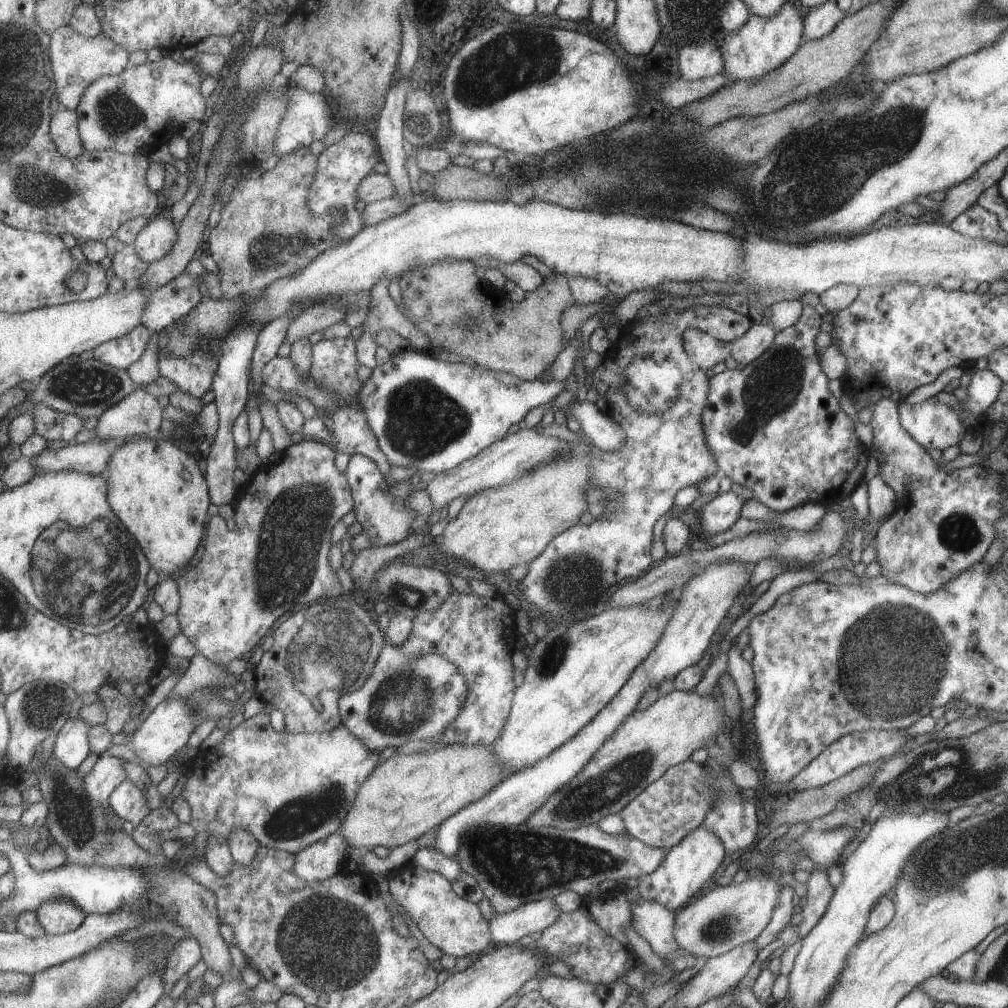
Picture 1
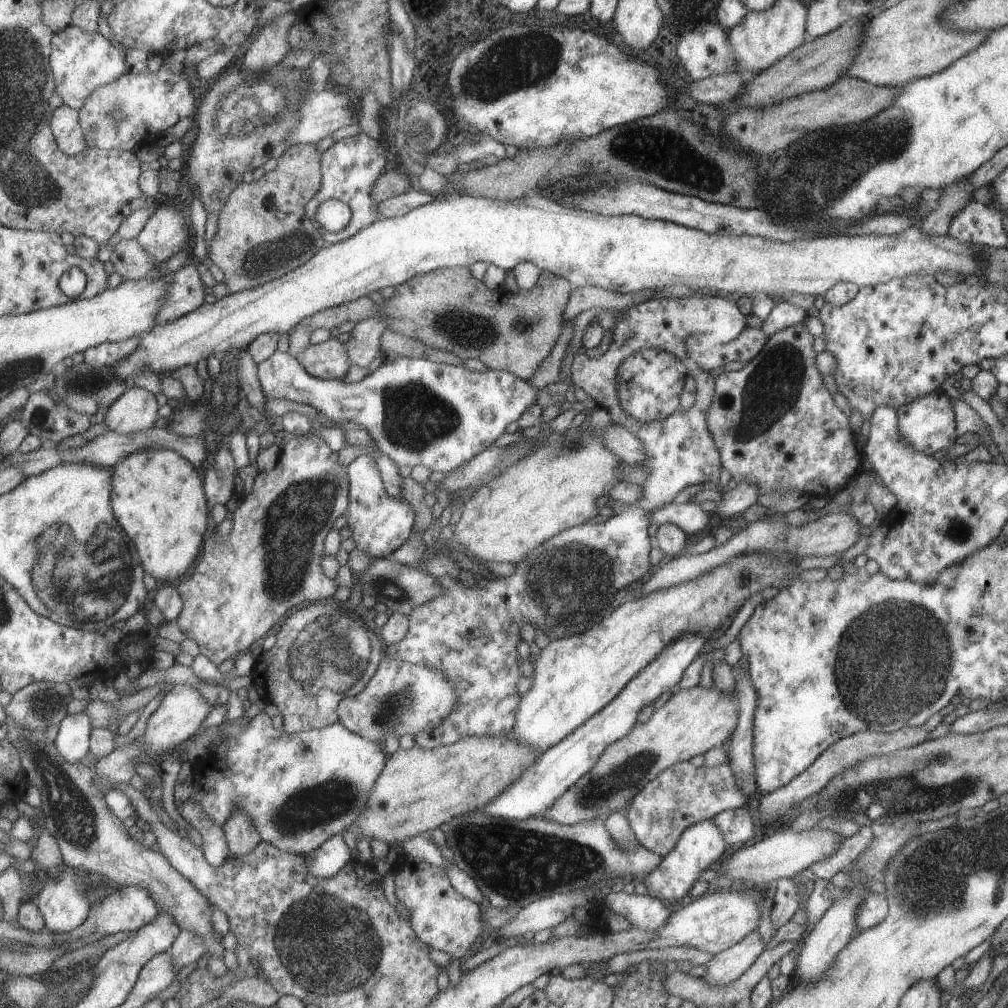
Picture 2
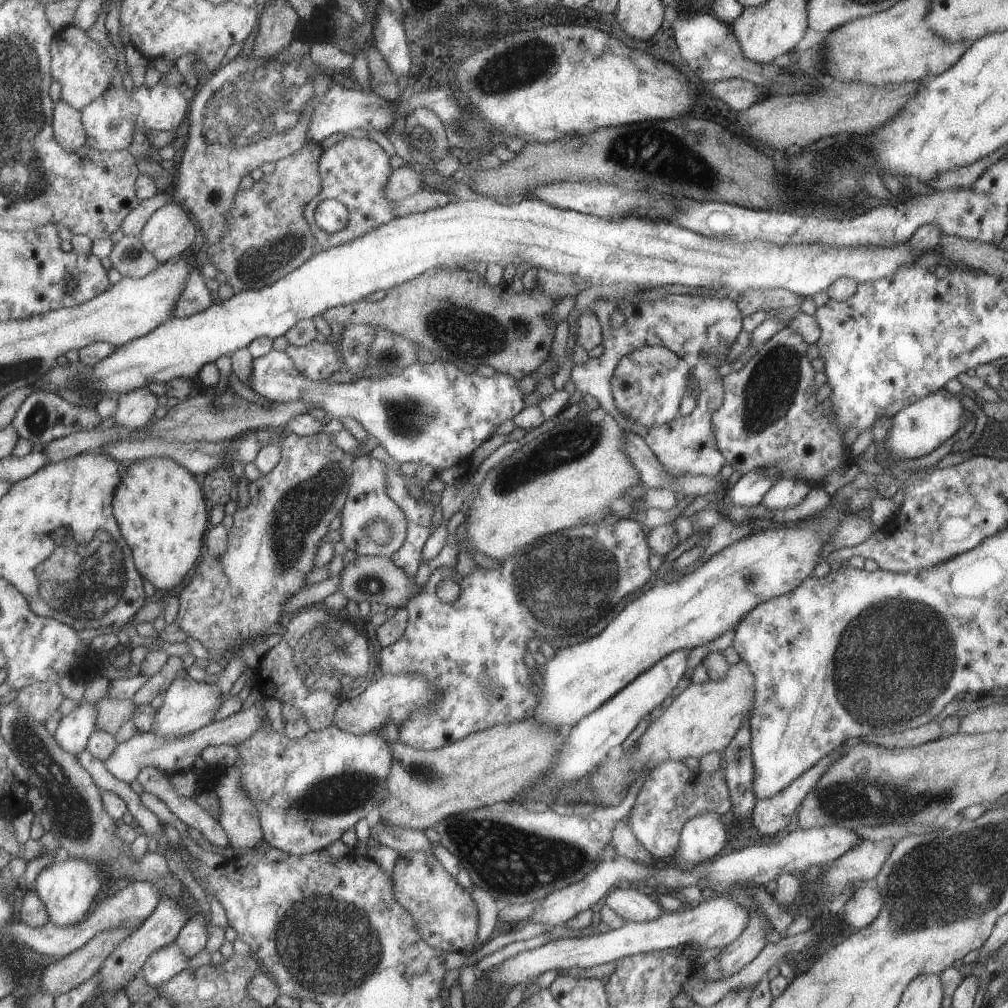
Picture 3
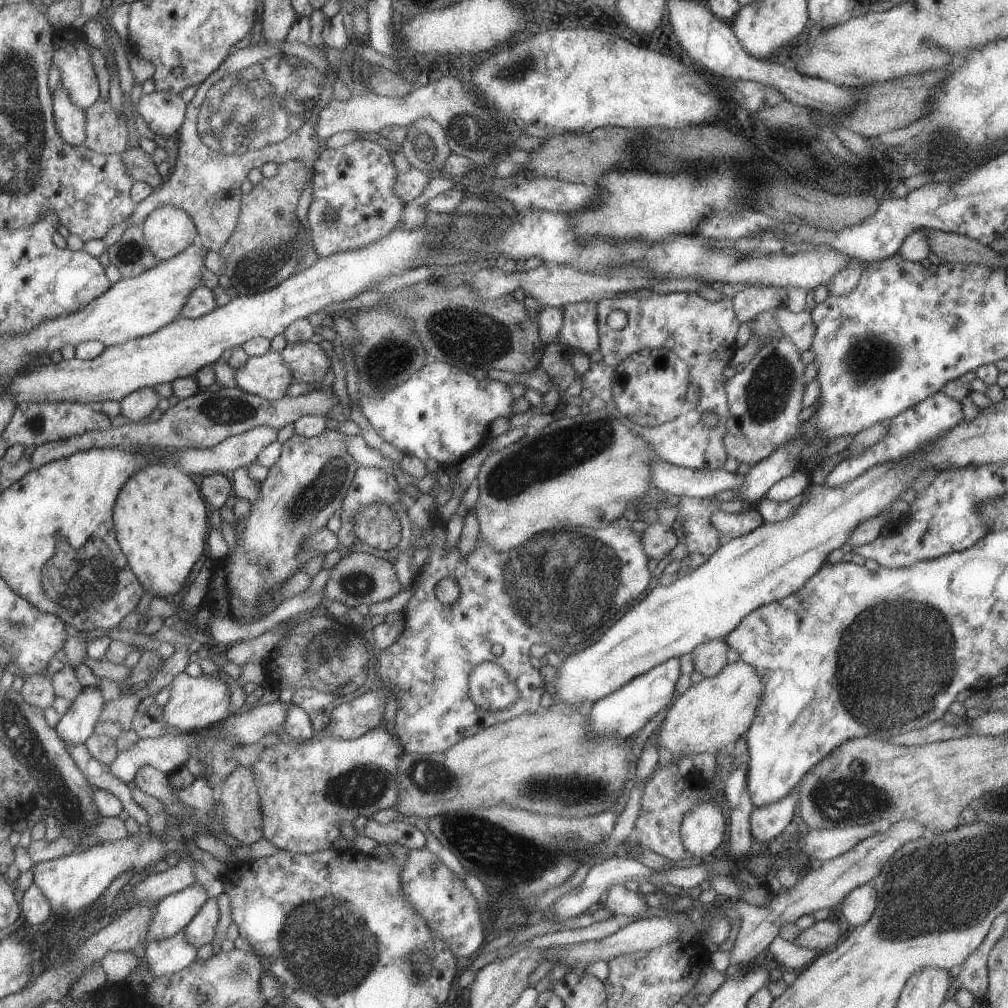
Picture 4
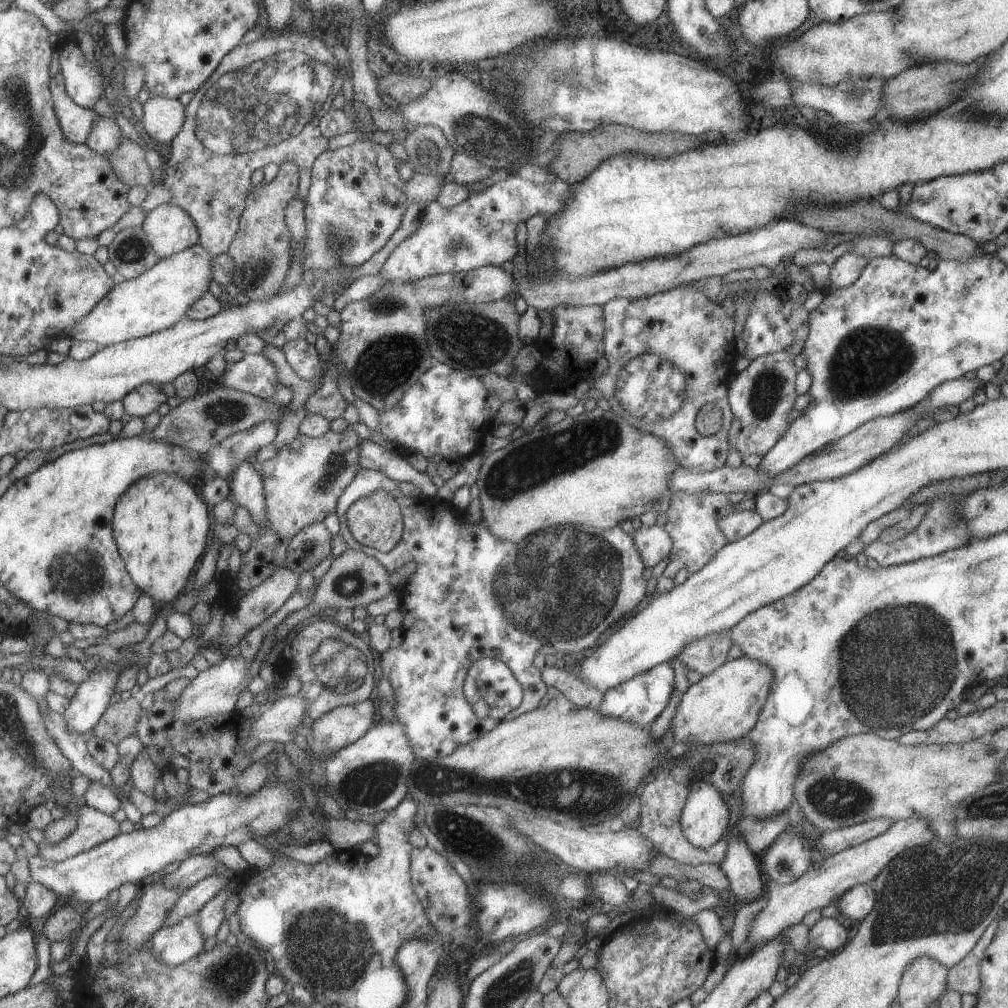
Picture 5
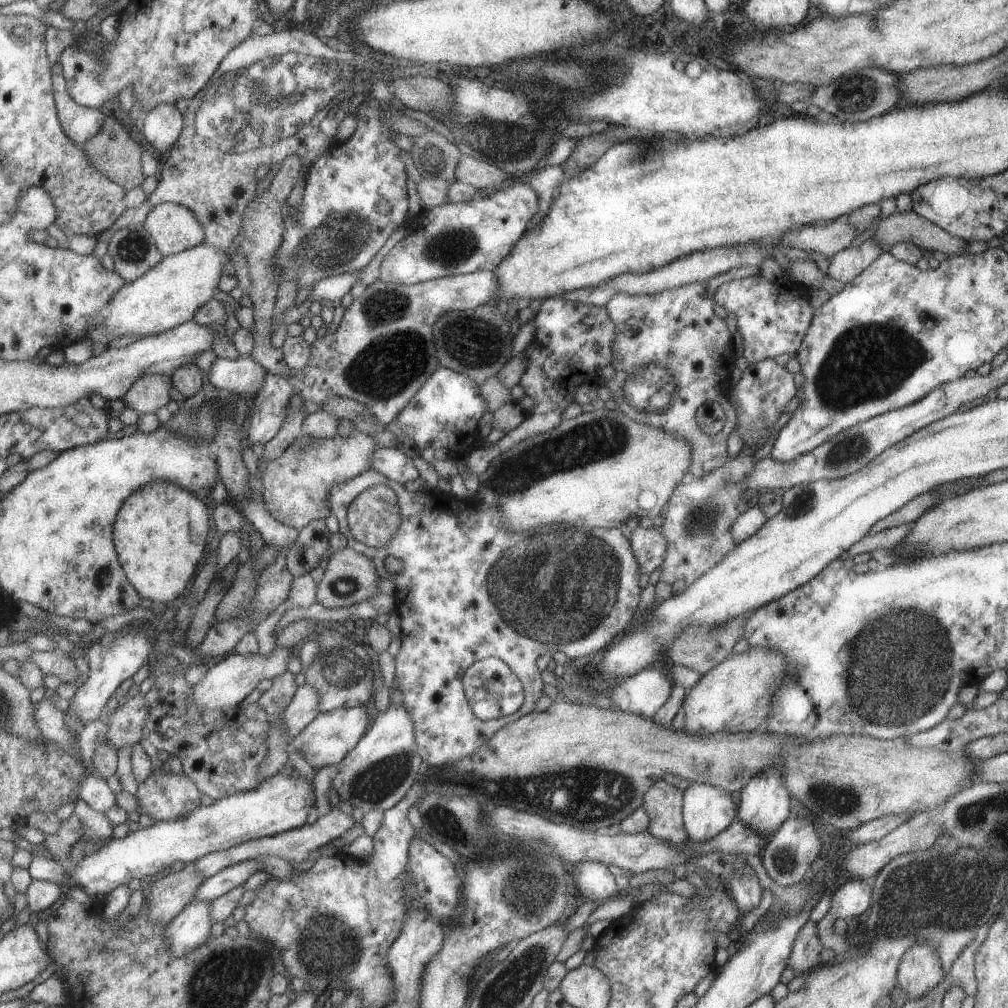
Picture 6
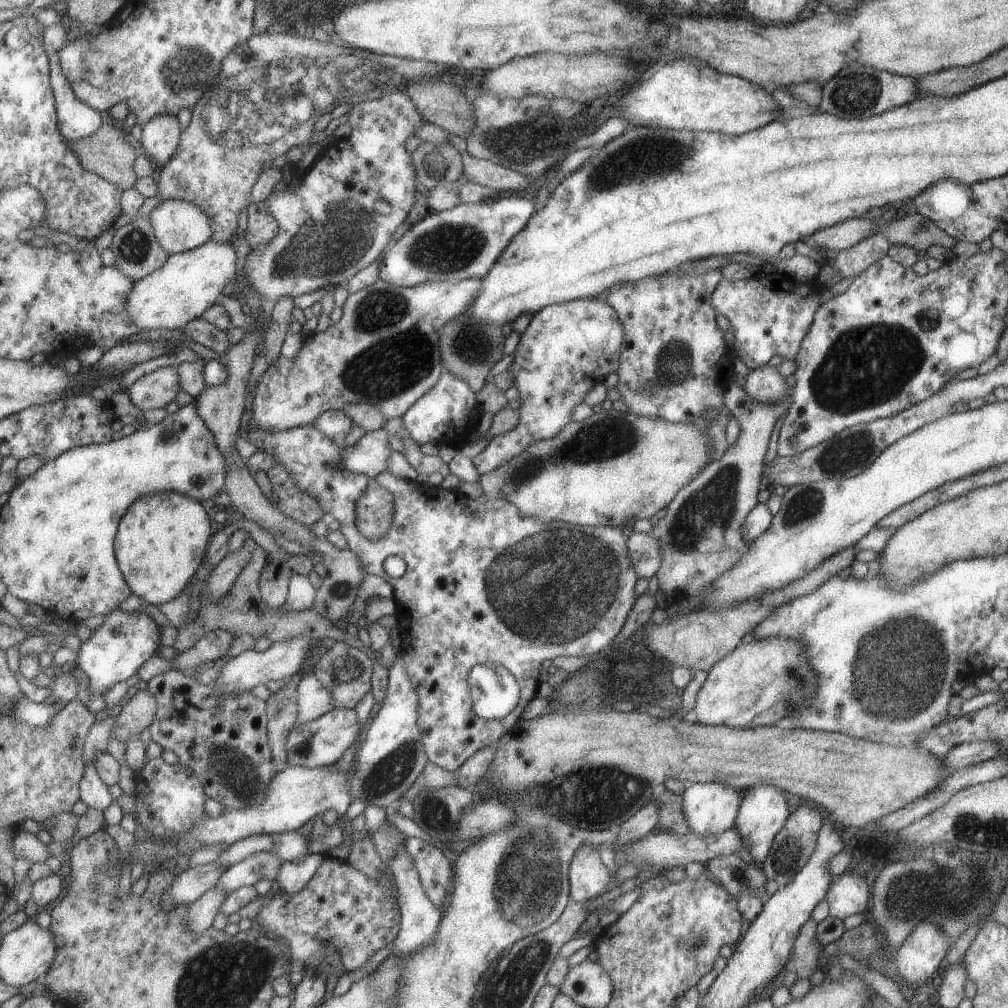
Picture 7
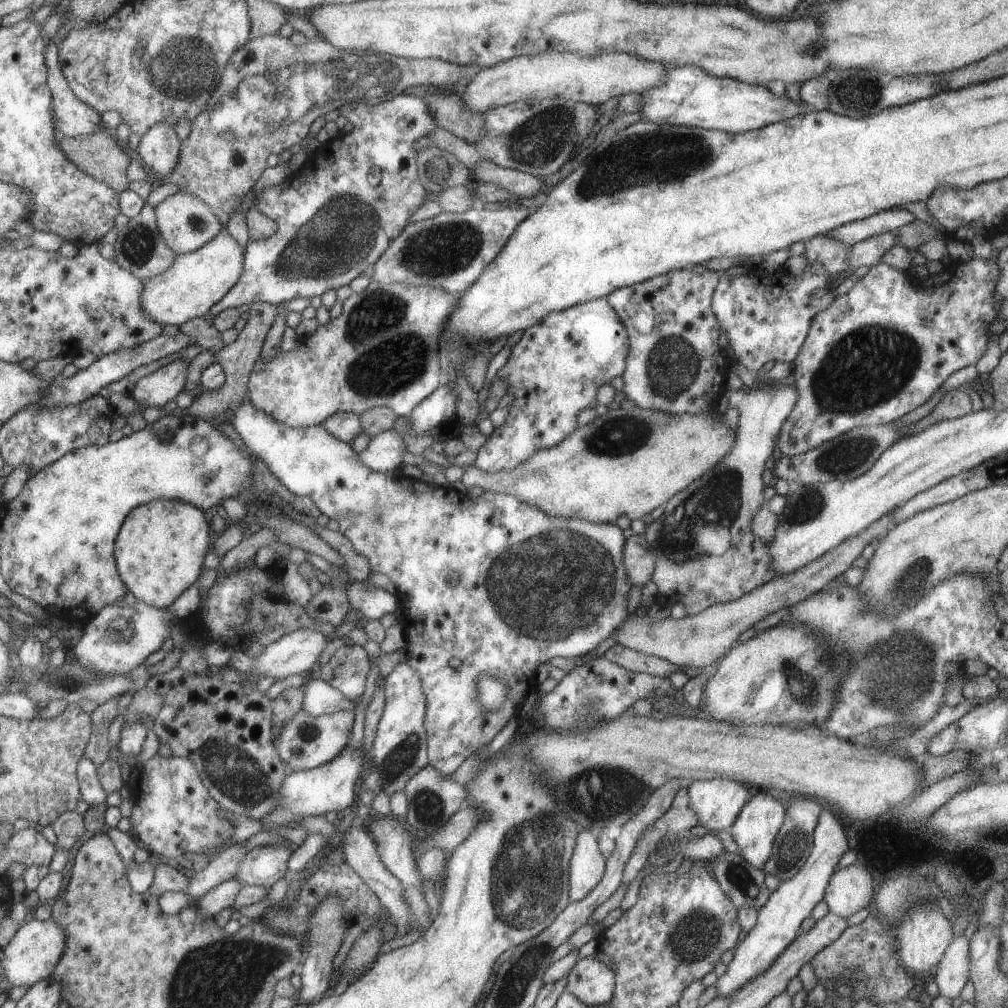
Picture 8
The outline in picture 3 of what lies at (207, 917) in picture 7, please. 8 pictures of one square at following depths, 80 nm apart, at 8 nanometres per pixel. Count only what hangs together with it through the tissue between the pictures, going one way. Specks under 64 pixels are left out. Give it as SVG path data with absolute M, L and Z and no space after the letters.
M174 942L151 952L141 968L142 979L151 988L167 982L175 974L179 974L187 967L187 958L177 950Z

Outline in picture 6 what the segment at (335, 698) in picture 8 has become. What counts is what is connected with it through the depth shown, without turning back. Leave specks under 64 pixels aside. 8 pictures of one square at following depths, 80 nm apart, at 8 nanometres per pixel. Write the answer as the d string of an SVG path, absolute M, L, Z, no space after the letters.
M307 683L296 687L292 701L281 716L288 742L319 713L317 691Z

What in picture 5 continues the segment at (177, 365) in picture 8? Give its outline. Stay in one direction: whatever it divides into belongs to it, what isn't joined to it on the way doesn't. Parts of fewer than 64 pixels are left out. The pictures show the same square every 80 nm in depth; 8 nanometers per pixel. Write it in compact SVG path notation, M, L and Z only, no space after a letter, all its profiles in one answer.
M143 383L126 393L120 401L124 406L124 412L131 416L143 417L153 410L157 410L159 404L166 402L166 400L167 397L159 385Z

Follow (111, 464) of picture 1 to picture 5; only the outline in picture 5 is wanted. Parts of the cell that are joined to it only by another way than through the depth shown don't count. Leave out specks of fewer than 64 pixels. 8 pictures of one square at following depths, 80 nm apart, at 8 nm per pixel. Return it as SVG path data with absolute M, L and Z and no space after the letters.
M153 473L136 480L113 509L113 540L133 584L155 603L172 604L185 593L197 557L205 548L209 517L203 499L175 473Z

